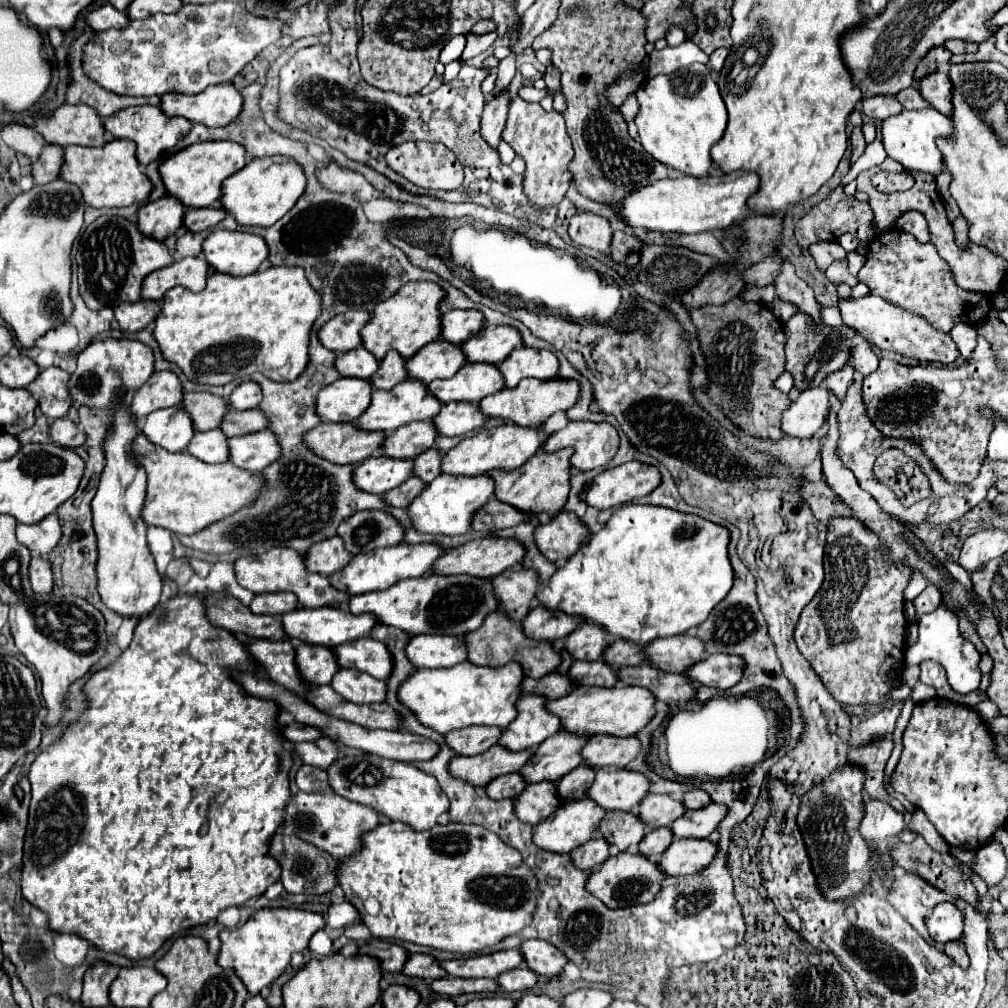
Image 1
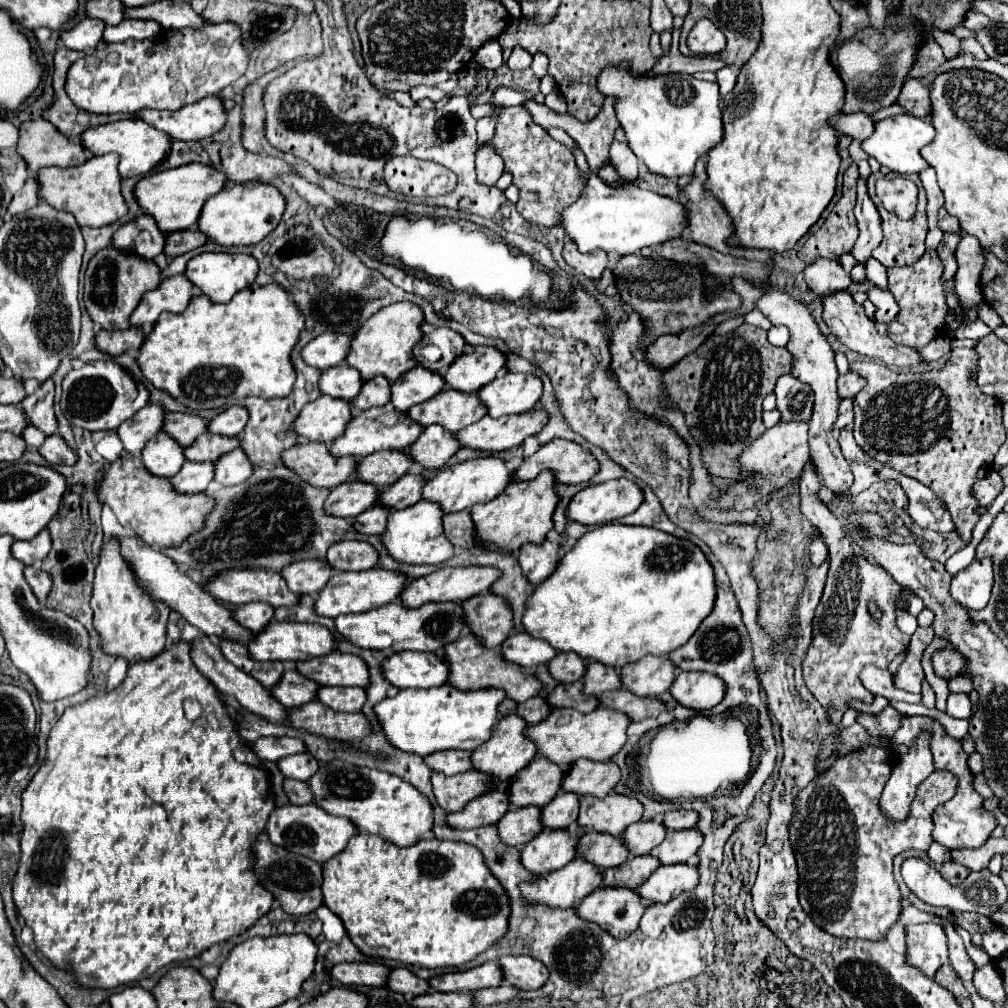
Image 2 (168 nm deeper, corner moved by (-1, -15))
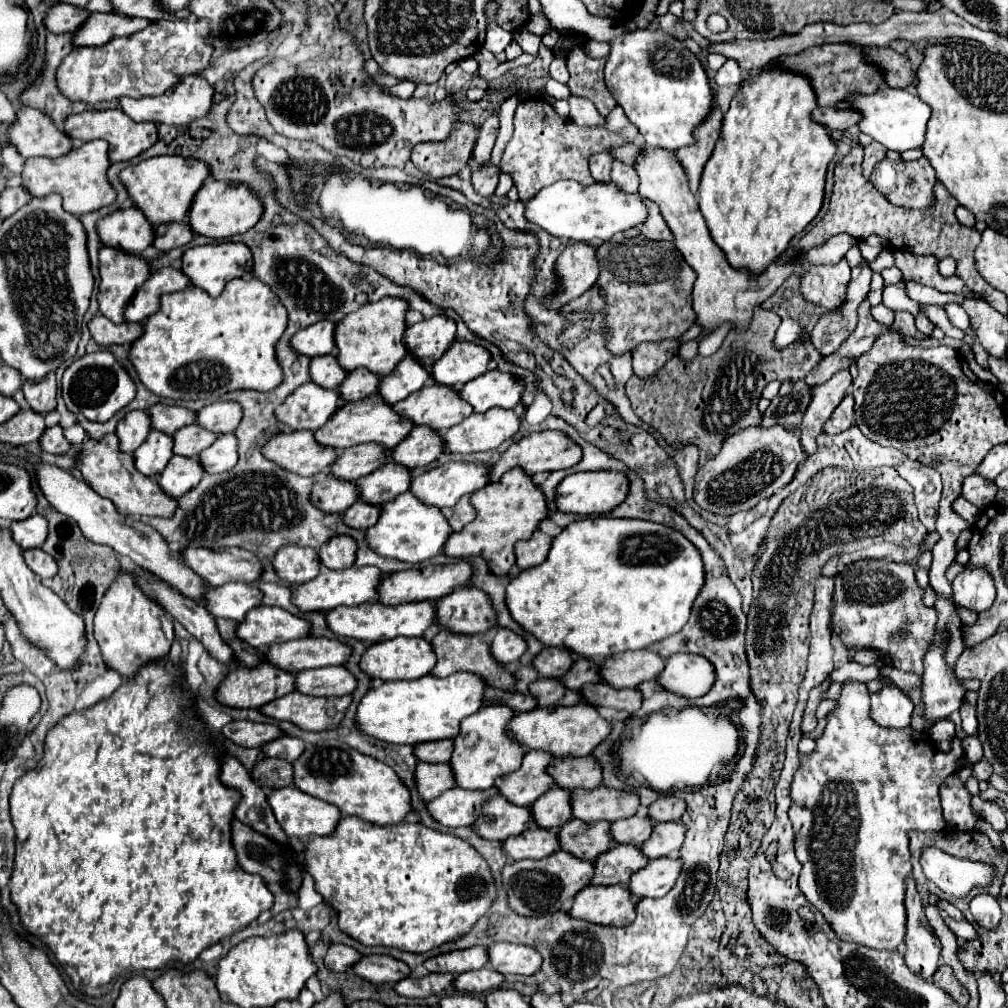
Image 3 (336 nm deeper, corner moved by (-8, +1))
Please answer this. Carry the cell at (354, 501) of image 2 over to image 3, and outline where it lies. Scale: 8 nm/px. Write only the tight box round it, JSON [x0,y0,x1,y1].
[309,476,359,514]

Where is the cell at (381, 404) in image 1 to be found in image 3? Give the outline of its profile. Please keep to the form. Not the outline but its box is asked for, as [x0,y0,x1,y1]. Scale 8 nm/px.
[315,394,413,450]

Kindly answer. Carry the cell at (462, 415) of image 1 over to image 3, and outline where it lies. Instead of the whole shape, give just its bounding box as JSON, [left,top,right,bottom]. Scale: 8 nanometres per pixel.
[391,428,443,470]

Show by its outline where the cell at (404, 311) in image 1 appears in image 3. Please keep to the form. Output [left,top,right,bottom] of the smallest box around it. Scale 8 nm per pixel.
[335,298,407,376]

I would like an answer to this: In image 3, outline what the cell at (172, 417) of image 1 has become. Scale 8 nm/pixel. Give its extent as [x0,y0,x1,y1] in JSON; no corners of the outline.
[133,432,171,478]

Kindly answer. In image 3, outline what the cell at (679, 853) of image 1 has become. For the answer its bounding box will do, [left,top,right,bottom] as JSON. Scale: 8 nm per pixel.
[629,860,679,898]

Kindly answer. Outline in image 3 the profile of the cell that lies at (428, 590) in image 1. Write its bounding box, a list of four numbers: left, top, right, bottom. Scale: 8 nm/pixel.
[325,600,435,644]

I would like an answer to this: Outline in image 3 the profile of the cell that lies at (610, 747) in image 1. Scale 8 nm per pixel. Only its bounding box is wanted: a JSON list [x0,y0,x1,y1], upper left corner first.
[545,756,601,790]

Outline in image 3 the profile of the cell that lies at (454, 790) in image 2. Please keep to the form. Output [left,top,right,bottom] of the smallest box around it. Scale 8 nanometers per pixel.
[415,762,453,802]

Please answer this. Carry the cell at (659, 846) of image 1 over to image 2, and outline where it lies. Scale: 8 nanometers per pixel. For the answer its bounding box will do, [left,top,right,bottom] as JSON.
[604,854,660,888]

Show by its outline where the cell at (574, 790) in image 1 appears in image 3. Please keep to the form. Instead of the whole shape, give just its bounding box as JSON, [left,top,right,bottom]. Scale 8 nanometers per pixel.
[531,786,571,830]

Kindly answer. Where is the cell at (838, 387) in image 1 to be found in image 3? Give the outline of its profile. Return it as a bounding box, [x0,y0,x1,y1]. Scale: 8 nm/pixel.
[823,394,855,434]

